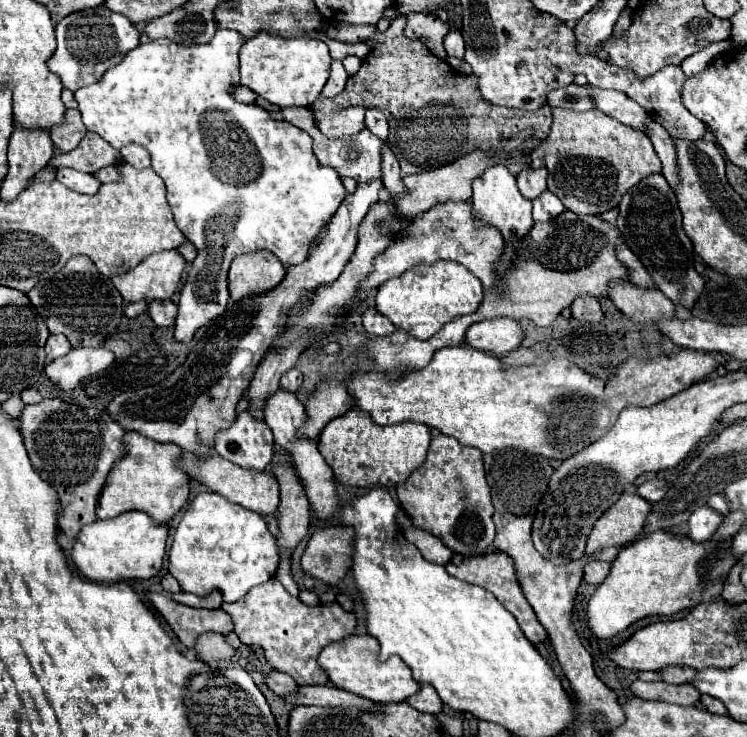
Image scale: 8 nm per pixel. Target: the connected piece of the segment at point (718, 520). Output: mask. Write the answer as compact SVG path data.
M702 506L702 510L696 510L688 520L688 538L694 542L706 542L712 538L714 530L722 524L722 516L714 514L712 508Z

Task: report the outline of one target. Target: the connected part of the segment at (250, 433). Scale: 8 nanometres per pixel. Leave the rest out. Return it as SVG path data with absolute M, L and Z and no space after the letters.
M248 410L240 412L228 430L220 430L216 434L214 450L242 466L242 468L256 468L266 470L272 454L274 454L274 440L270 428L264 420L254 418Z

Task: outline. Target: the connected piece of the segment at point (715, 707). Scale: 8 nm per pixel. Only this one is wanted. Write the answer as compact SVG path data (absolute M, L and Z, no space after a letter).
M702 694L702 696L700 696L700 704L702 704L708 712L714 712L714 714L726 714L726 706L722 706L722 702L718 702L718 700L712 698L712 696Z

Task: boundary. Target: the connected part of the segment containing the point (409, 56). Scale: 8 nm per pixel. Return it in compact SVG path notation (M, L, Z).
M346 24L342 28L330 26L326 30L326 36L332 40L338 40L338 42L374 40L376 44L372 46L370 54L362 60L360 70L348 78L346 88L338 96L334 96L334 98L320 96L310 108L320 110L320 112L340 112L342 108L354 106L354 104L364 106L364 108L380 108L390 122L388 146L392 148L392 152L396 154L396 158L400 162L402 176L446 166L474 150L486 150L492 154L494 150L498 150L502 146L504 140L514 138L518 132L522 132L526 128L534 128L536 136L524 142L526 144L524 150L532 152L548 136L548 128L552 126L552 110L548 108L548 104L544 104L536 112L526 112L526 110L516 110L516 108L506 108L506 106L496 106L492 102L486 102L480 94L476 74L466 76L466 74L456 72L446 60L440 60L438 56L434 56L420 40L406 38L402 30L404 30L404 24L392 24L382 34L376 30L374 24Z

